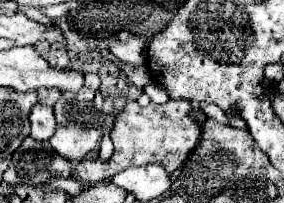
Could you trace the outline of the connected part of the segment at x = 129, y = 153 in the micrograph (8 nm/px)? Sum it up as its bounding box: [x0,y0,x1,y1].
[75,99,199,183]

